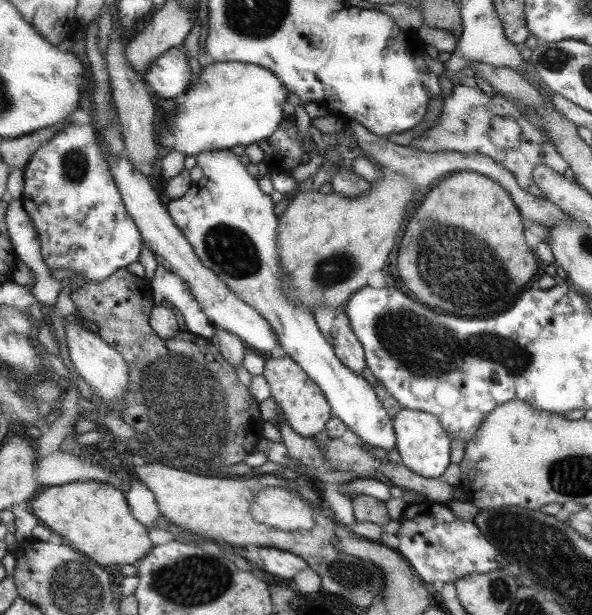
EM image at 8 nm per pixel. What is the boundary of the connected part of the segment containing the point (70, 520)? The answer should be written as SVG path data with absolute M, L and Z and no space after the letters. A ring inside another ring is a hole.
M76 481L42 489L30 503L29 511L40 524L61 536L64 543L98 566L134 564L152 550L149 532L130 514L120 490L104 482Z

